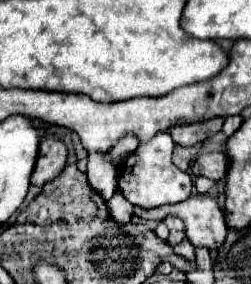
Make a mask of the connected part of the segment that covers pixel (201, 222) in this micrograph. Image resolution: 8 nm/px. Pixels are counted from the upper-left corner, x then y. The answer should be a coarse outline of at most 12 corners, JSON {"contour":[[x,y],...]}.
{"contour":[[210,194],[134,215],[161,221],[178,216],[194,246],[218,248],[226,216]]}

